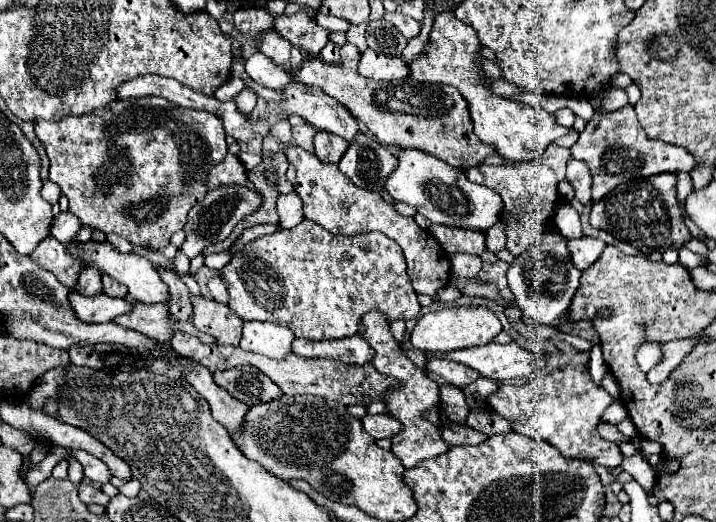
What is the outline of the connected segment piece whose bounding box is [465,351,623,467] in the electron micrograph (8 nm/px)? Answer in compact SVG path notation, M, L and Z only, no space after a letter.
M579 351L567 363L567 367L561 367L549 375L537 375L523 385L503 383L501 389L489 397L489 407L493 411L489 411L489 409L471 411L465 419L465 425L473 427L485 435L509 433L513 429L519 435L527 435L527 437L551 443L565 457L583 459L593 465L619 467L623 461L619 445L605 441L597 431L601 411L605 411L609 407L613 397L607 395L605 389L601 389L593 383L591 375L589 375L589 357L591 357L589 353Z

